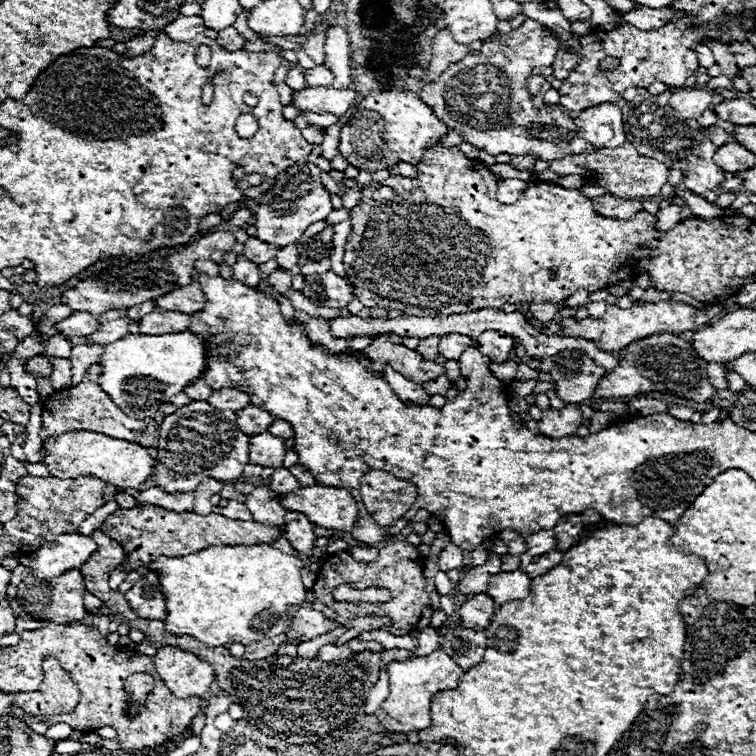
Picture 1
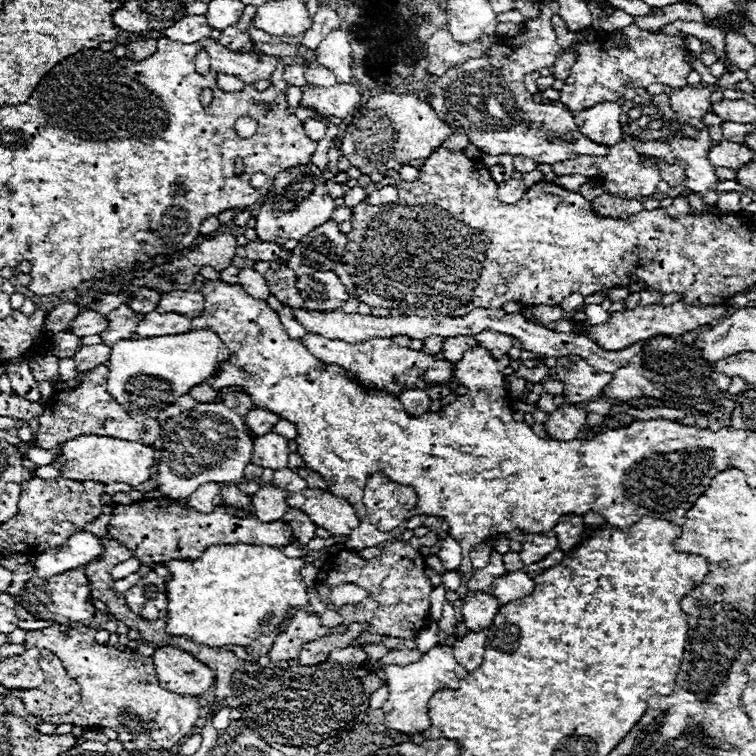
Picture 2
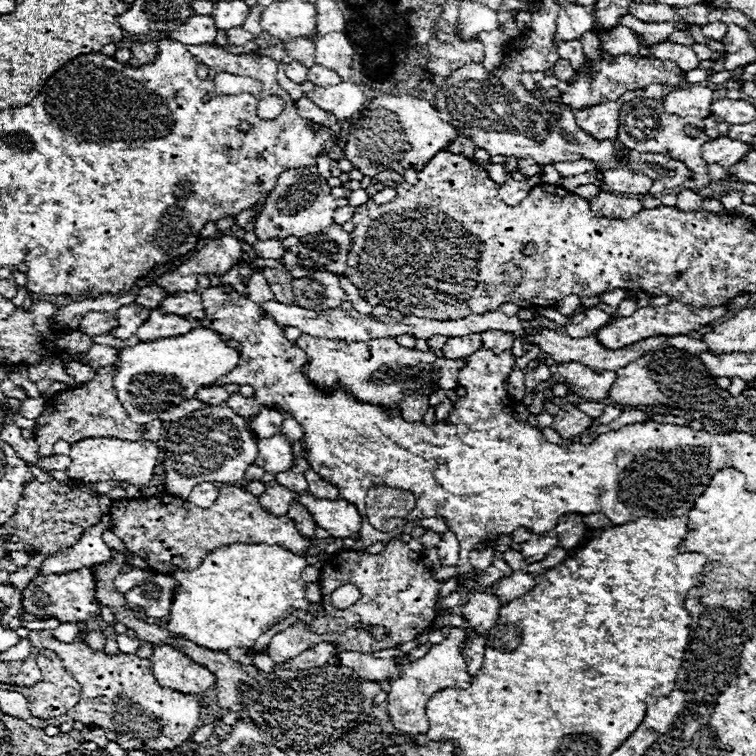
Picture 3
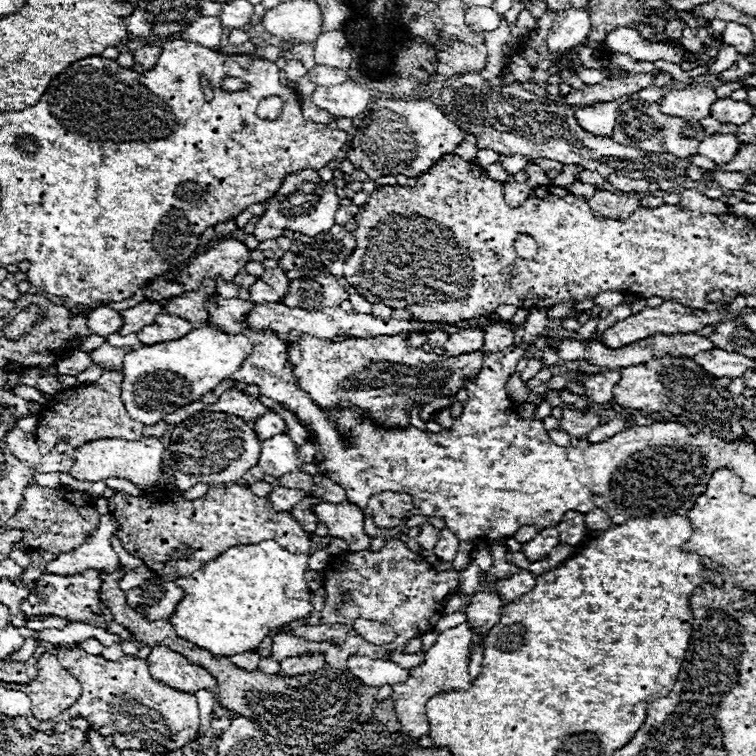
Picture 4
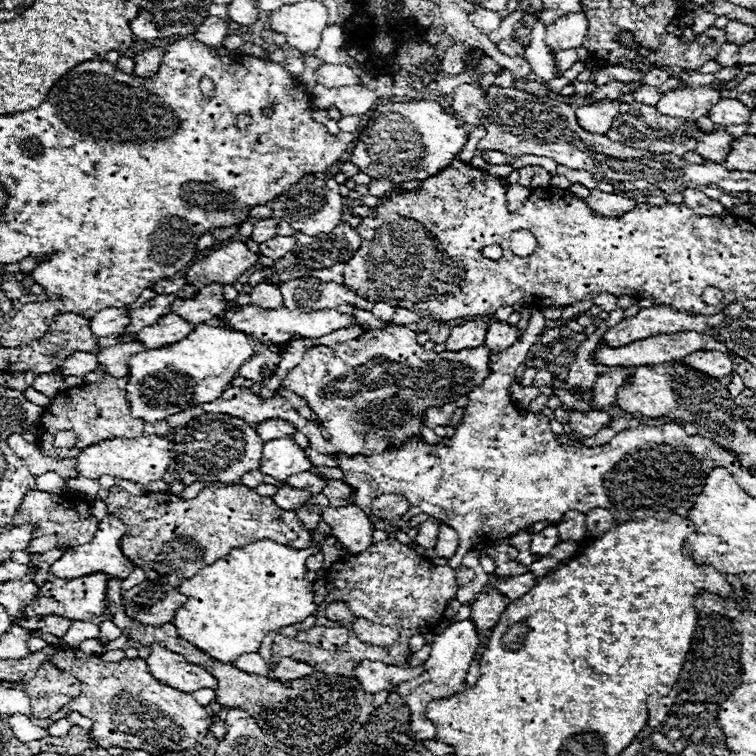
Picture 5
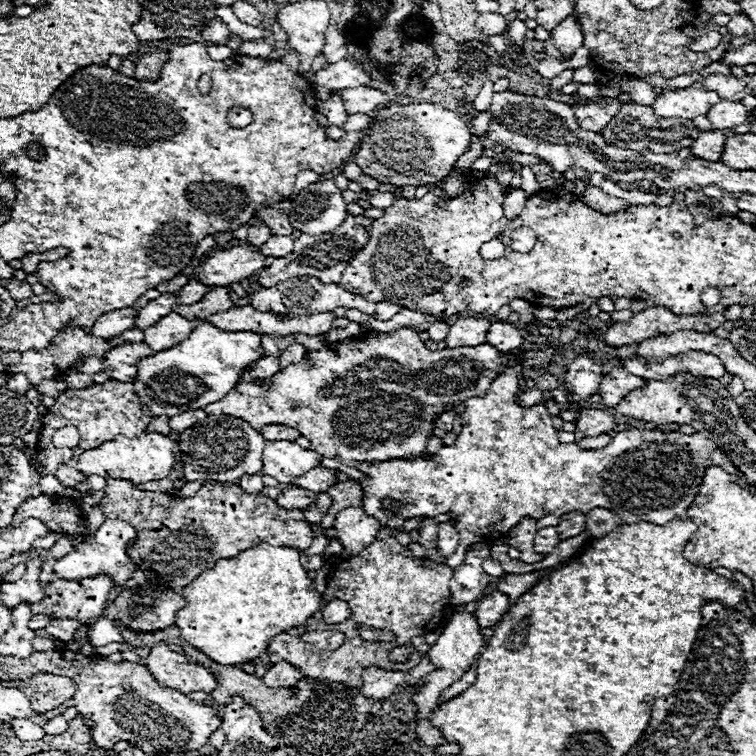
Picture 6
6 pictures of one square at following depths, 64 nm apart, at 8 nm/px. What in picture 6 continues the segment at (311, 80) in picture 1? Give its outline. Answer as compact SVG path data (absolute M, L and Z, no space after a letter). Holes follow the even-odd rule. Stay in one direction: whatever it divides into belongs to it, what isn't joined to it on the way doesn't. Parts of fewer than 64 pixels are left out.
M340 60L336 64L328 64L326 68L318 70L312 82L316 86L324 86L326 90L344 90L344 88L370 86L372 78L368 72L360 70L354 62Z

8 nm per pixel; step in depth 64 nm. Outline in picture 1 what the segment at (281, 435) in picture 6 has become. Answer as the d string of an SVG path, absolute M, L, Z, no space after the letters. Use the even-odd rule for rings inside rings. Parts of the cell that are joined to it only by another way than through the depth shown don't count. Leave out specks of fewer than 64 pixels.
M254 404L246 406L246 408L244 408L242 412L238 412L236 416L238 416L238 418L236 418L238 426L240 426L246 434L266 432L266 430L272 426L272 422L274 422L274 416L272 416L270 412L262 410L262 408L254 406Z

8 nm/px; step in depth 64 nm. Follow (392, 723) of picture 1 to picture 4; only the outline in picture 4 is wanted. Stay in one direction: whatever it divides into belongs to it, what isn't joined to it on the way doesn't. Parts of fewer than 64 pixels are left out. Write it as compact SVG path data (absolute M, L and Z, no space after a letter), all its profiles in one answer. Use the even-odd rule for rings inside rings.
M464 622L454 628L448 628L438 634L438 640L434 646L426 650L426 662L418 668L410 670L410 678L400 684L392 684L392 700L394 700L394 710L398 714L398 720L404 728L404 732L410 738L422 738L430 734L430 722L424 714L426 702L442 692L454 692L454 690L468 690L472 686L470 674L468 674L468 660L472 654L472 644L474 644L474 632L472 628Z

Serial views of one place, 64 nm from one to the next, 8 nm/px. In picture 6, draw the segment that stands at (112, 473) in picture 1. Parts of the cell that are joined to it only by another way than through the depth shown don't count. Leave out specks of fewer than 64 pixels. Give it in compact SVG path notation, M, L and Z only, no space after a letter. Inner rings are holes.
M144 432L136 438L126 438L126 436L116 436L114 440L108 440L100 444L98 448L84 450L78 456L78 468L82 474L98 474L98 476L114 476L114 478L124 478L134 484L144 484L150 480L162 480L168 478L168 474L174 468L176 454L174 454L176 440L172 436L164 436L160 432Z

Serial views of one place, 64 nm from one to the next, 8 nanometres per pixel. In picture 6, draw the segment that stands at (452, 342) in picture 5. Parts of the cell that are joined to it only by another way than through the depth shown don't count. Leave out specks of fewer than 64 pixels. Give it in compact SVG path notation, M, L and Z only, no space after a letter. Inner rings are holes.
M458 318L446 336L446 344L450 348L460 348L460 346L478 346L486 344L486 334L488 334L490 322L486 318Z

